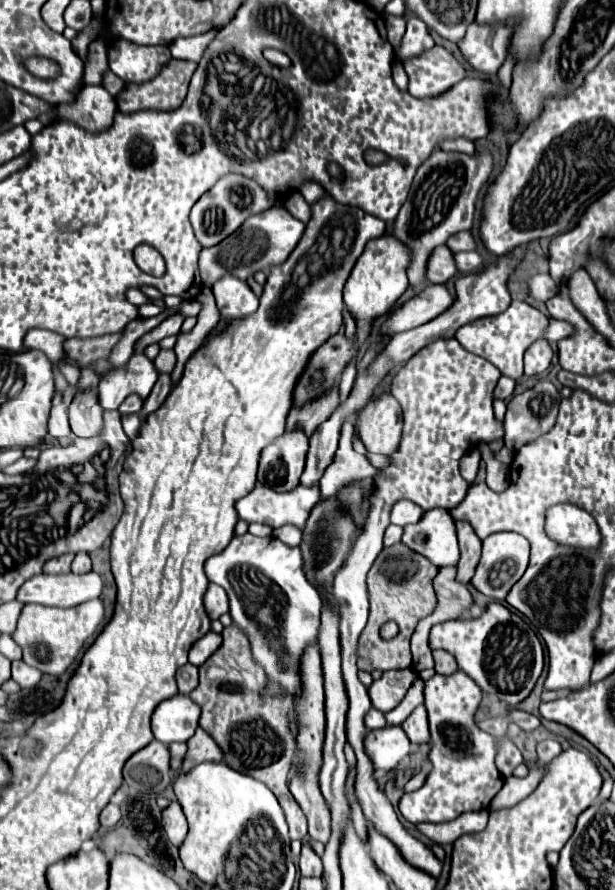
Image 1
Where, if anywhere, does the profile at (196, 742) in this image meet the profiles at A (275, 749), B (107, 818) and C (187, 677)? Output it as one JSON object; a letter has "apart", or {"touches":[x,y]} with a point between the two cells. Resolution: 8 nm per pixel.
{"A":{"touches":[213,739]},"B":"apart","C":"apart"}

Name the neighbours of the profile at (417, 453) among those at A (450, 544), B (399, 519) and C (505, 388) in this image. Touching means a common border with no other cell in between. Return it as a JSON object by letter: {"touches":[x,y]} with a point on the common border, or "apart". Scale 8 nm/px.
{"A":{"touches":[438,508]},"B":{"touches":[401,500]},"C":{"touches":[495,387]}}

